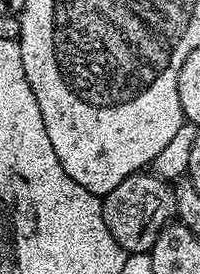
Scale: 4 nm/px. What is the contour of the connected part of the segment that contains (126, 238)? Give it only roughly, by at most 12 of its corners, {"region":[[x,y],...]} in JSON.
{"region":[[130,175],[102,199],[122,250],[145,255],[176,216],[173,186]]}

